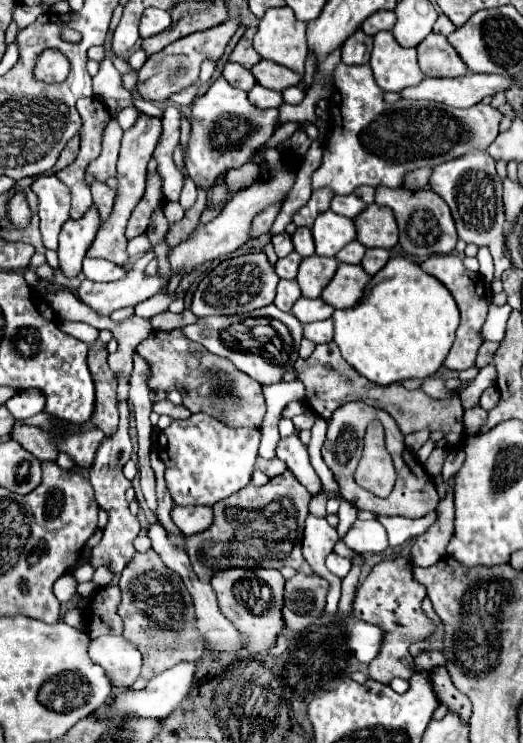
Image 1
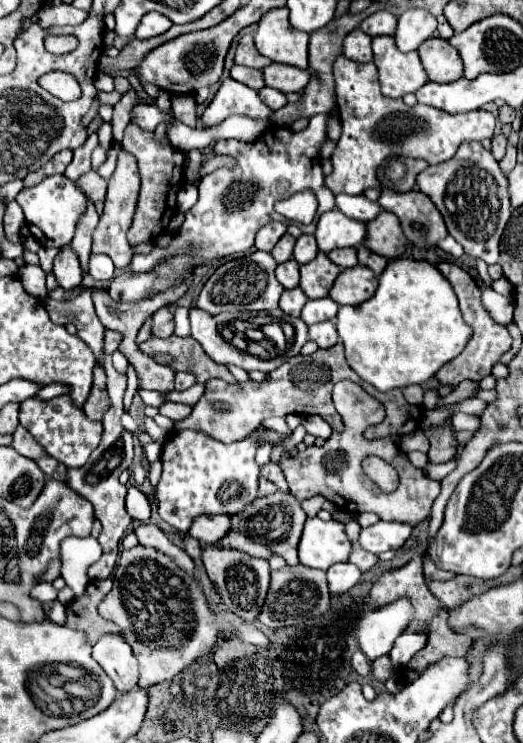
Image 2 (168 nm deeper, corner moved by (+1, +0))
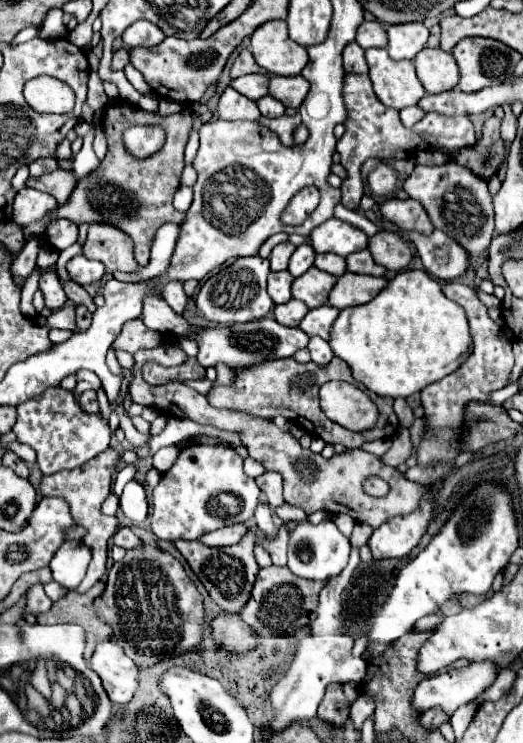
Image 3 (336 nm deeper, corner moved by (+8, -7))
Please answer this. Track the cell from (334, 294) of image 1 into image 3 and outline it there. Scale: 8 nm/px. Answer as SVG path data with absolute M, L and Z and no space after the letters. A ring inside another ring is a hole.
M347 271L337 279L335 287L331 289L329 305L337 309L345 309L345 307L369 303L385 285L387 285L385 277L371 277L371 275L359 275Z

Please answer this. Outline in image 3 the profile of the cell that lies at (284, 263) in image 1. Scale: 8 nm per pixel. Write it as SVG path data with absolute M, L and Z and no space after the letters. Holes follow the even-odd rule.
M289 271L269 273L269 285L267 291L275 303L287 303L291 299L291 283L293 277Z

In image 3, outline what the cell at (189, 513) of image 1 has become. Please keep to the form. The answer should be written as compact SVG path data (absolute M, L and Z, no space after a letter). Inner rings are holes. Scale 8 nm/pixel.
M239 523L239 525L231 525L231 527L223 527L219 531L211 531L207 535L201 535L199 541L203 545L209 547L227 547L227 545L235 545L241 541L241 537L247 533L247 525Z

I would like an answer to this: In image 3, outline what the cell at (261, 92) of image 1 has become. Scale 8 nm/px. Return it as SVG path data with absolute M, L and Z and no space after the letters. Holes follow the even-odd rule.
M265 95L263 99L257 101L259 111L263 117L281 117L285 113L285 107L281 101L275 101L271 95Z

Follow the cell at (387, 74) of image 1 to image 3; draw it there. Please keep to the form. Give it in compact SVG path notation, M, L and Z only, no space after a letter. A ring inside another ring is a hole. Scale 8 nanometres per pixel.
M367 49L369 77L373 81L373 91L385 107L403 109L417 105L425 95L421 81L415 75L413 61L393 61L385 49Z

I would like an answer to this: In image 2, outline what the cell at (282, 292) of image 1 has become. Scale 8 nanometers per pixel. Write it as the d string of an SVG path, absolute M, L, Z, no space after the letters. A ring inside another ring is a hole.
M292 288L292 290L284 290L282 298L280 298L280 308L290 314L290 316L300 316L304 304L308 302L306 294L300 288Z

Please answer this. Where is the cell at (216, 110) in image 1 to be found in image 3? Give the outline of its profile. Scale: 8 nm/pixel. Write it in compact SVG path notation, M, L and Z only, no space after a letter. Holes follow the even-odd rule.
M227 87L217 103L217 115L221 119L241 119L241 121L257 121L261 117L257 103Z

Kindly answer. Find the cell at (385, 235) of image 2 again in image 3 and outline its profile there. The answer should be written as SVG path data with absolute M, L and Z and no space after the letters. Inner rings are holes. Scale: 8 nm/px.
M379 231L369 239L367 249L371 251L375 263L383 265L389 271L401 271L411 261L409 247L401 241L399 235L389 231Z

